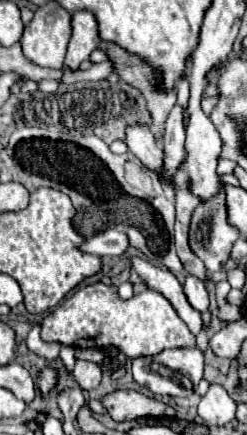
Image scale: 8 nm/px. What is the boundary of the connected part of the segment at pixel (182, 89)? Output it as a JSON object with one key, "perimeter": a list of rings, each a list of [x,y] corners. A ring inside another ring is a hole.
{"perimeter":[[[183,77],[177,83],[177,103],[183,107],[183,123],[187,129],[187,103],[189,103],[189,79]]]}

